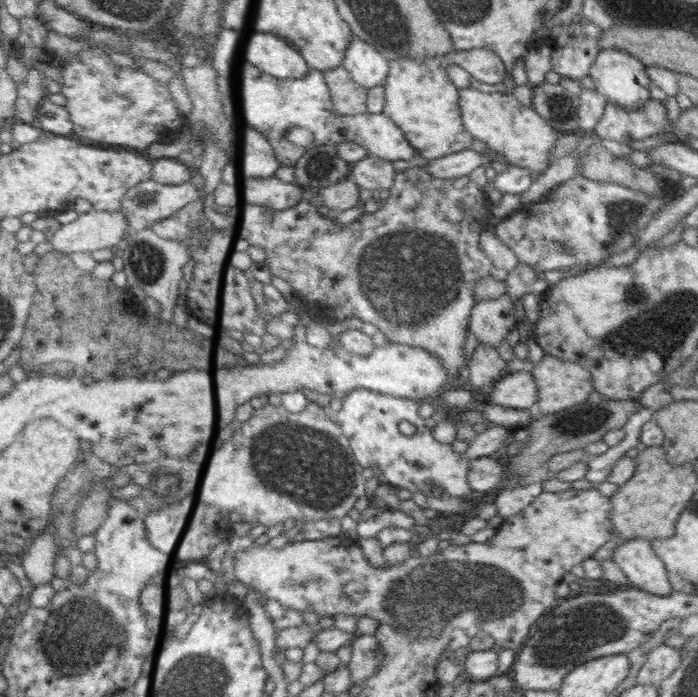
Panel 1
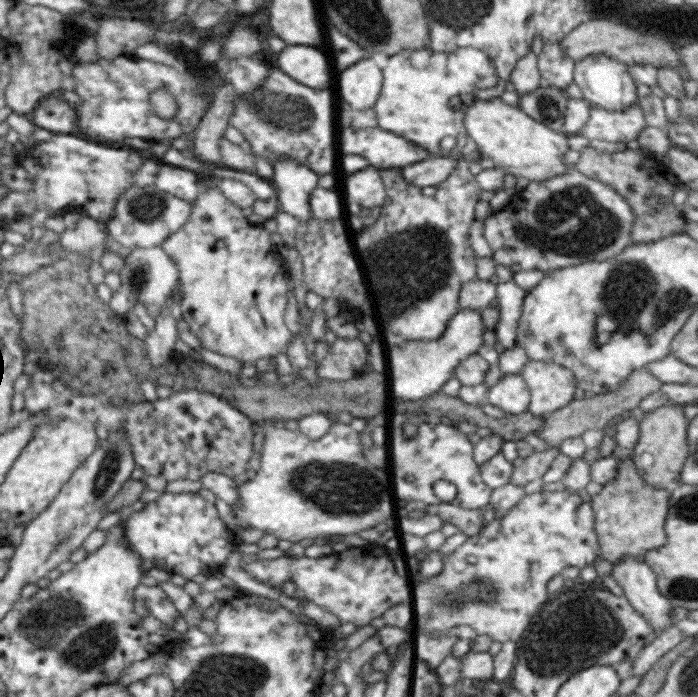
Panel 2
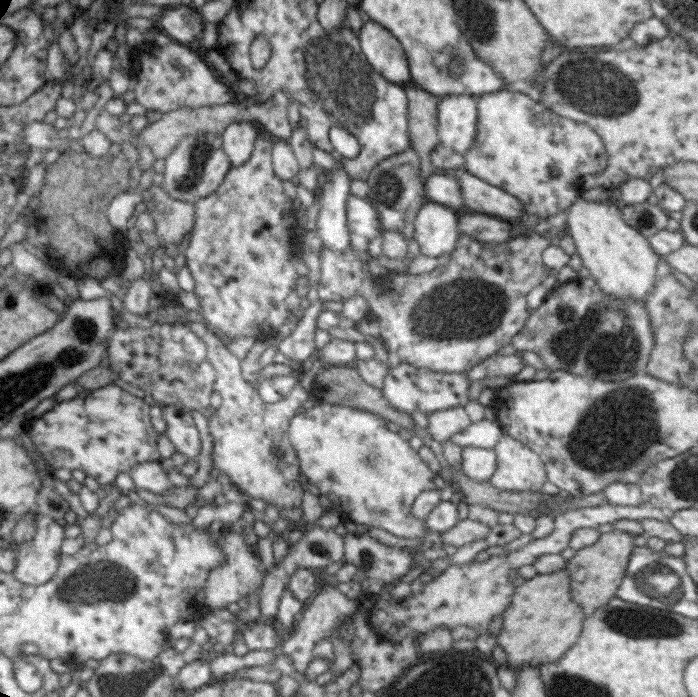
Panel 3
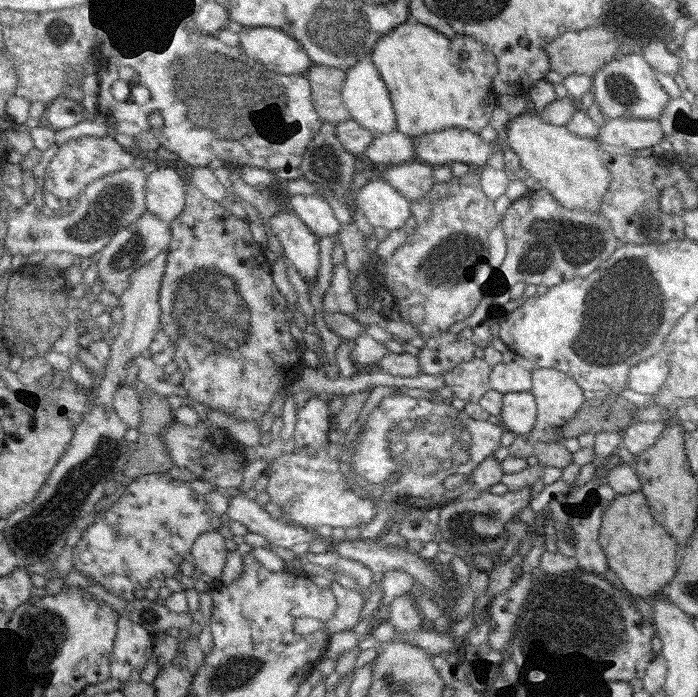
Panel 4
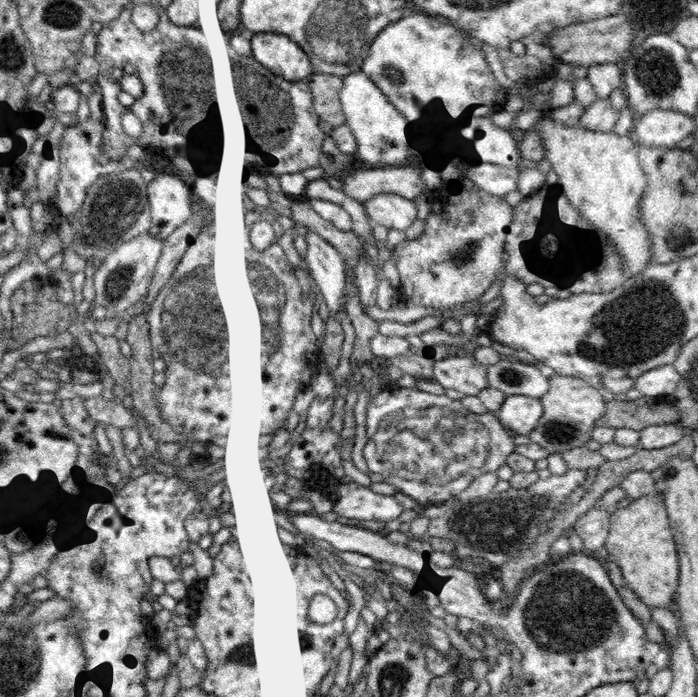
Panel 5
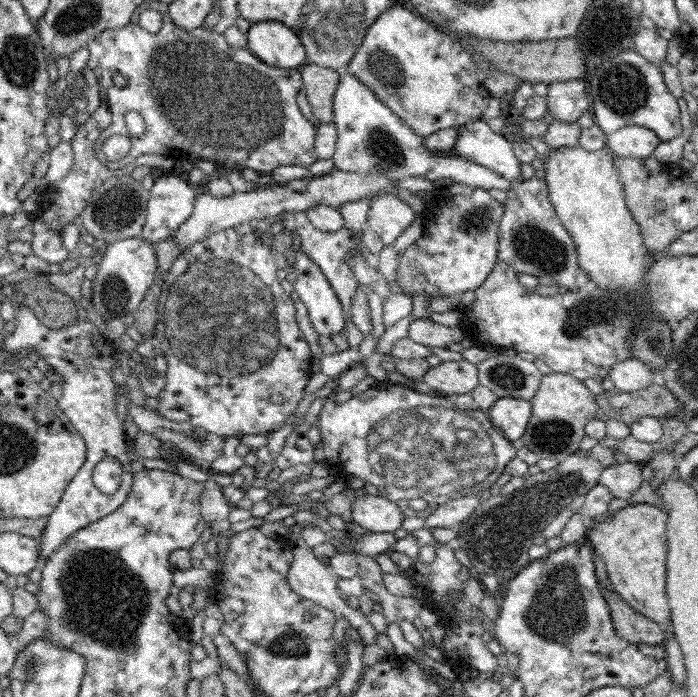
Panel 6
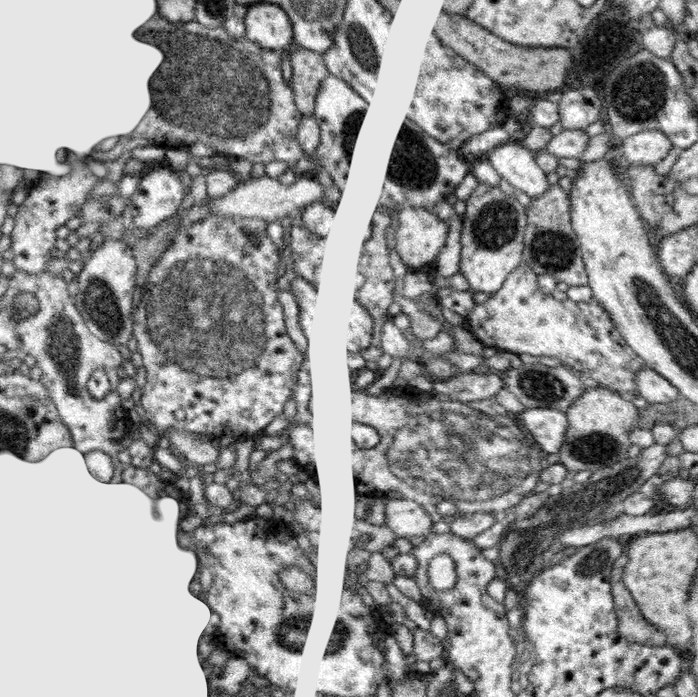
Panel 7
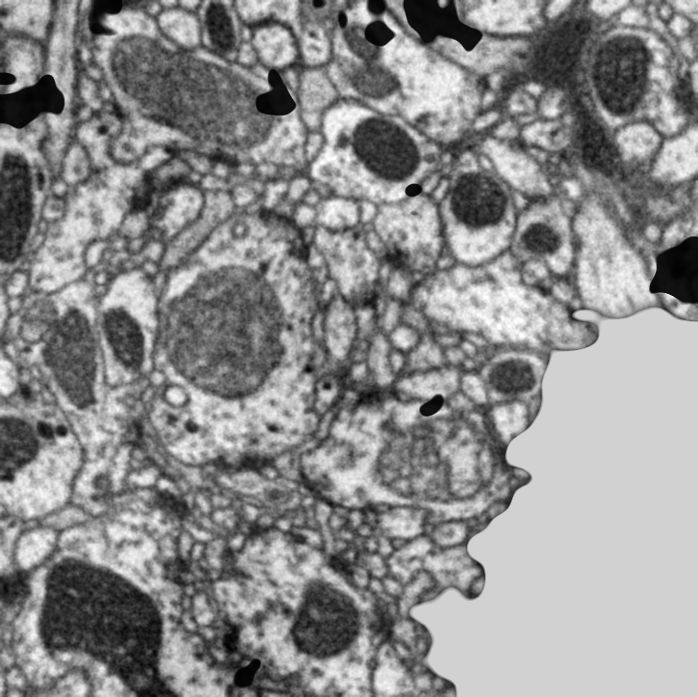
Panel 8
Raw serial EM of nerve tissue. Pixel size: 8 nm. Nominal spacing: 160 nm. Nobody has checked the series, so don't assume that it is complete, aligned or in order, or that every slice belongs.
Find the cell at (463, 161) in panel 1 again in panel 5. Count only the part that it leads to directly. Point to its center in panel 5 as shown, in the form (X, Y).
(362, 186)

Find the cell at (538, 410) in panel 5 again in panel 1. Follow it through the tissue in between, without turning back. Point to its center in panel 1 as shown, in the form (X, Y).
(518, 391)

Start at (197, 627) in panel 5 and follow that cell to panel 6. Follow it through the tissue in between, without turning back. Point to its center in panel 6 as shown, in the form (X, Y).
(288, 643)

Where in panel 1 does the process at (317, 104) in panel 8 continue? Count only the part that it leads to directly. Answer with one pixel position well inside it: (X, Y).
(350, 98)

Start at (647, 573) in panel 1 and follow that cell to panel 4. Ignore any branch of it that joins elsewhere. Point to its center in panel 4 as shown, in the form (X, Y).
(681, 645)

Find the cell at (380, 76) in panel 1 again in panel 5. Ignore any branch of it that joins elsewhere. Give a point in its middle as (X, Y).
(382, 136)

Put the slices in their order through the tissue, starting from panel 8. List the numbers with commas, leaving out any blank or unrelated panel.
8, 7, 6, 5, 4, 3, 2, 1

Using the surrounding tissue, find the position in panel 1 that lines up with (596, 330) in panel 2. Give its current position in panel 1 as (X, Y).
(612, 339)

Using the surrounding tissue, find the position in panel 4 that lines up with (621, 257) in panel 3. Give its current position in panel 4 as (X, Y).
(559, 156)

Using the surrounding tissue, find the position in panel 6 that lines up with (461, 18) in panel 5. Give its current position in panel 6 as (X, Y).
(453, 26)

